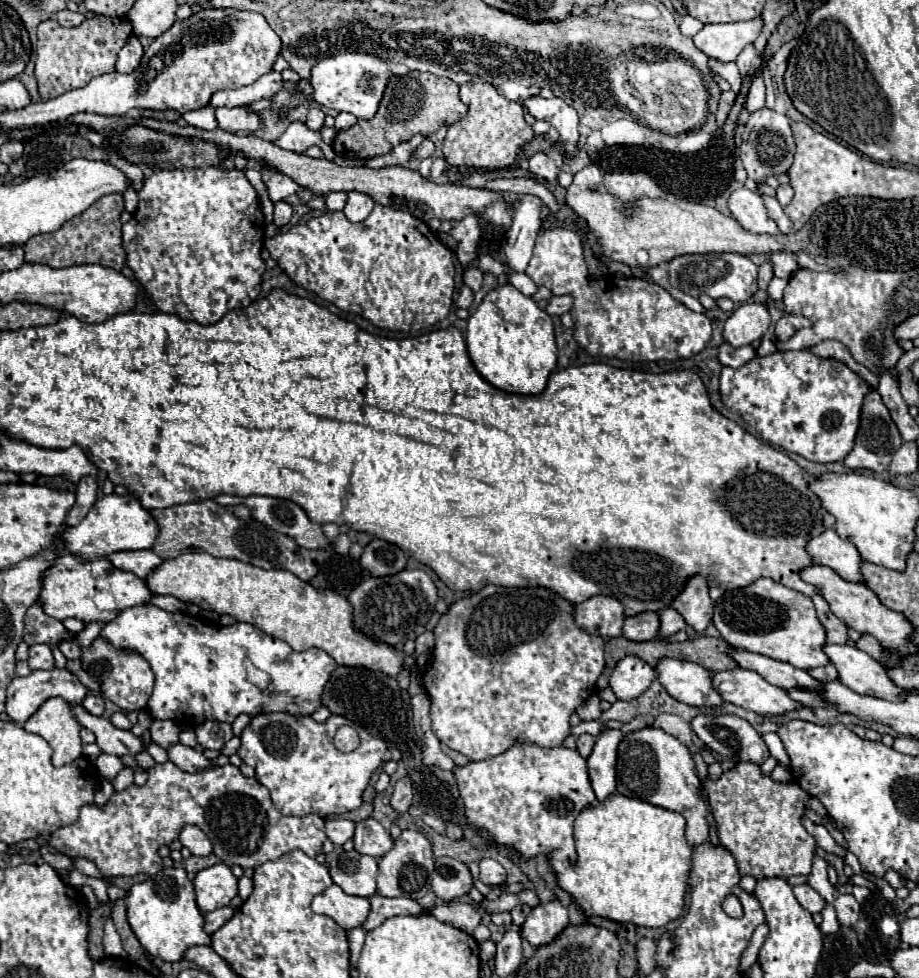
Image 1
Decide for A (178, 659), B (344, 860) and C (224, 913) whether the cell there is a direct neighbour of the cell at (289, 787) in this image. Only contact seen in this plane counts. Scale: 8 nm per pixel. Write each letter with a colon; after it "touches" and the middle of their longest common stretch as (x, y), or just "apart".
A: touches (294, 715)
B: apart
C: apart

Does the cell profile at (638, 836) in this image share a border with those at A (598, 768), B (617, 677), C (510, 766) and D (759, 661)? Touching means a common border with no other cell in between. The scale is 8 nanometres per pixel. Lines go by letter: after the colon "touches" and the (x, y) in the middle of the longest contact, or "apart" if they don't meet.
A: touches (606, 797)
B: apart
C: touches (573, 838)
D: apart

